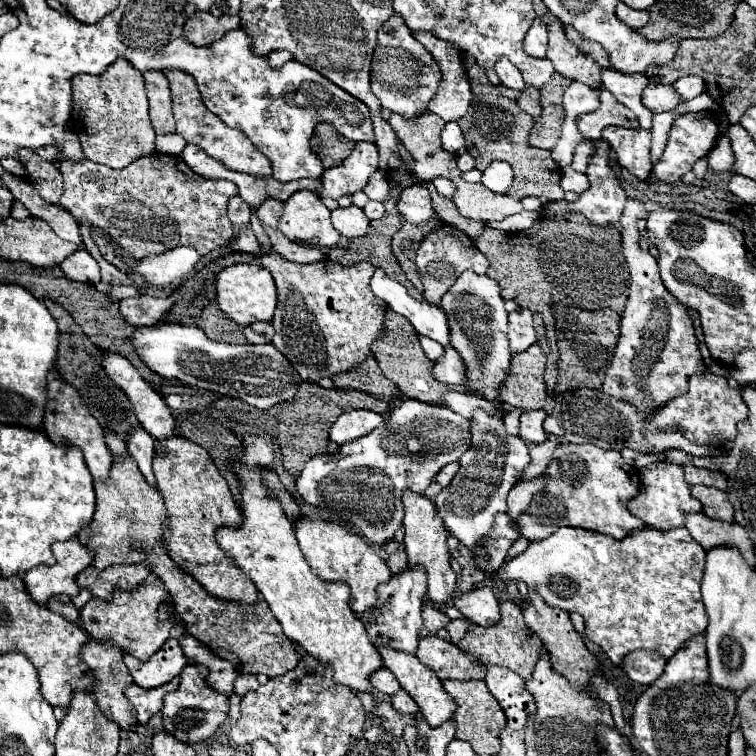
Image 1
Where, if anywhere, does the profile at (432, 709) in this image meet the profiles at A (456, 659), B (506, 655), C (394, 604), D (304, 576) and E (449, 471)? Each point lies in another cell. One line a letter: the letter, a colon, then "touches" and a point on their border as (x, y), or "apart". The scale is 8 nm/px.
A: touches (428, 667)
B: apart
C: touches (397, 649)
D: touches (380, 657)
E: apart

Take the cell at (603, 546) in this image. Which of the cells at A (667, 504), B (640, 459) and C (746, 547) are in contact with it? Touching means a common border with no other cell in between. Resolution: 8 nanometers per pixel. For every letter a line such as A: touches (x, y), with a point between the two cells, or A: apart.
A: touches (664, 530)
B: apart
C: touches (695, 539)

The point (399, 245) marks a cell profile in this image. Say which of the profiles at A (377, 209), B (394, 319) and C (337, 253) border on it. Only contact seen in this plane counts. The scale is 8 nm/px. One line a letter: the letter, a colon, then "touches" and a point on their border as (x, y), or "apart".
A: apart
B: apart
C: touches (399, 263)

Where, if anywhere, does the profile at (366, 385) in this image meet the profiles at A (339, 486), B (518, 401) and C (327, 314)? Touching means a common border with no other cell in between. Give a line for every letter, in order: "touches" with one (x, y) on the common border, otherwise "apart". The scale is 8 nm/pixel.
A: touches (396, 403)
B: apart
C: touches (351, 367)

